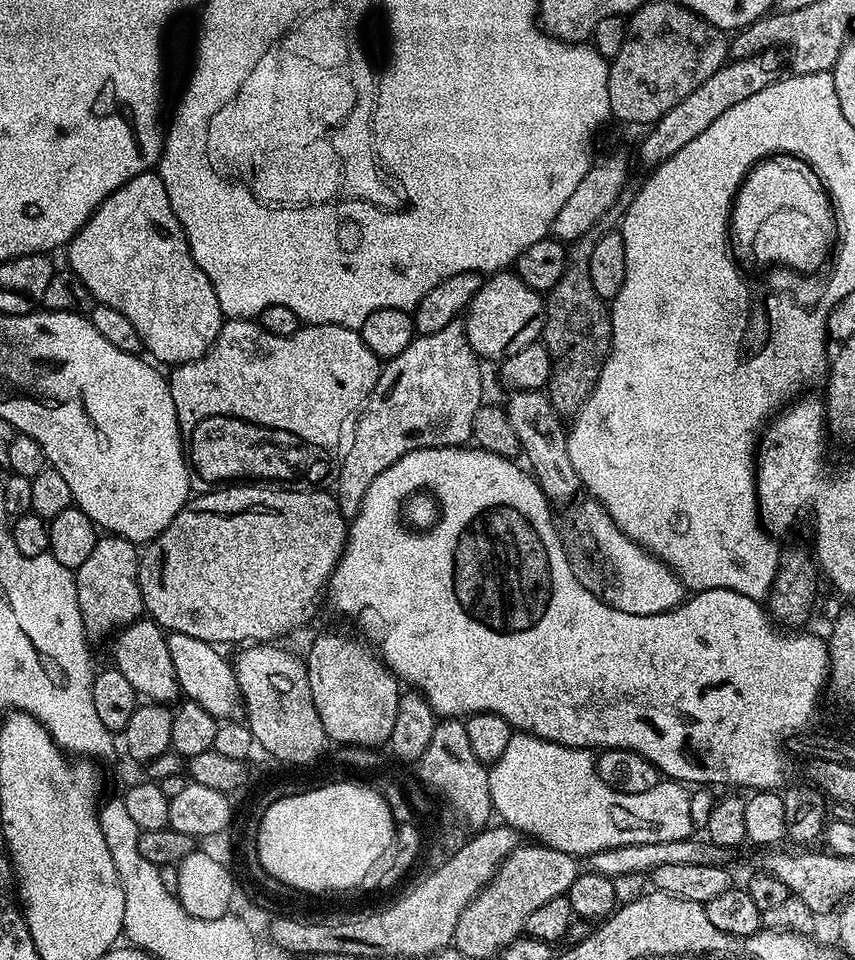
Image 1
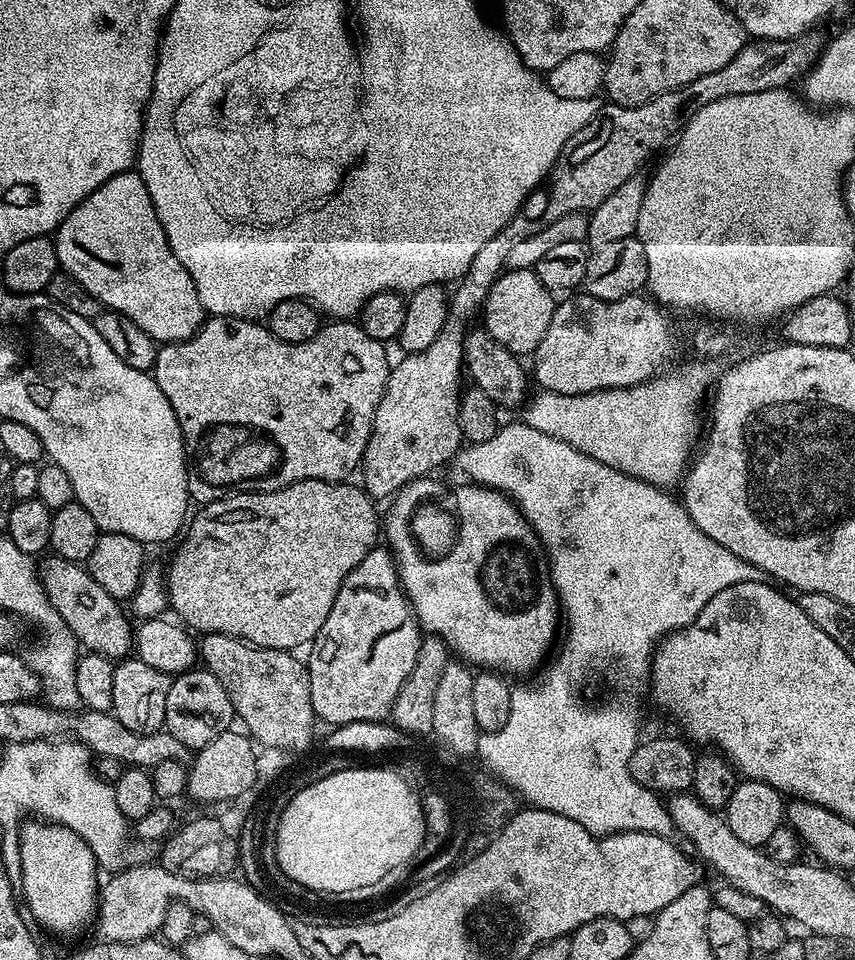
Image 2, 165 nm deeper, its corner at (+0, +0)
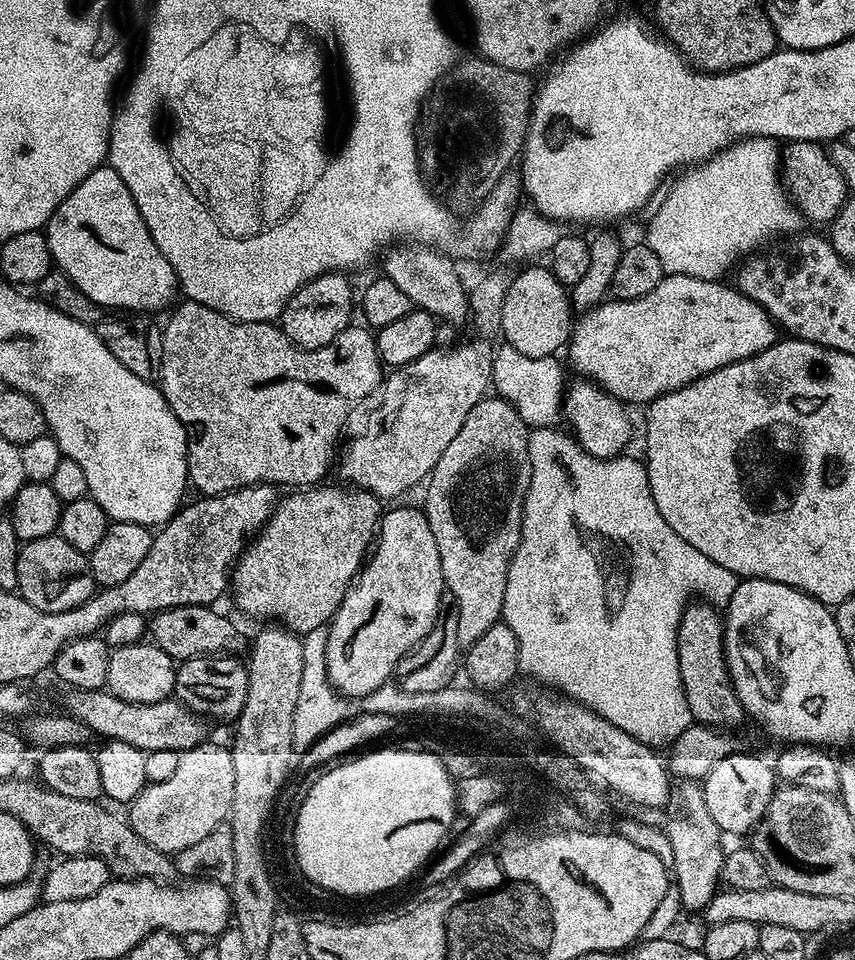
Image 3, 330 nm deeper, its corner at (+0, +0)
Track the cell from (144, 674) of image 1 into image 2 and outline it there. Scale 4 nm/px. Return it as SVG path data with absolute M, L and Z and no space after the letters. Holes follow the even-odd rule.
M48 554L39 561L38 571L46 598L50 598L50 606L58 610L64 625L83 647L85 644L88 652L96 652L110 661L119 662L133 651L134 624L131 624L133 621L126 612L124 617L124 612L120 609L123 608L121 601L106 594L106 590L102 590L98 582L94 582L94 578L83 563Z

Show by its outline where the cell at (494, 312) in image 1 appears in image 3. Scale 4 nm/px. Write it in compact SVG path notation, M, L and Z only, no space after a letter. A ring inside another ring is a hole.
M528 266L524 269L525 272L520 272L515 277L514 275L511 277L508 293L506 294L506 302L502 302L502 322L500 323L500 332L502 333L502 337L504 336L503 343L510 347L513 347L514 350L518 350L521 354L526 354L529 358L546 358L546 357L555 357L557 355L556 351L563 349L565 345L567 345L571 335L572 329L574 327L574 309L572 306L572 302L570 299L569 289L565 288L563 284L558 282L558 278L554 278L554 274L552 273L551 267L544 266L544 268L532 268L536 266Z

